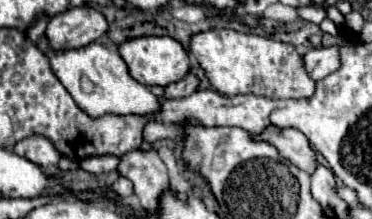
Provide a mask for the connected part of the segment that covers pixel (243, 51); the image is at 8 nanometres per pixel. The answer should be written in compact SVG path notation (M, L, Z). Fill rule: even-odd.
M208 30L192 38L190 56L206 70L212 88L224 96L258 94L268 98L310 98L316 90L316 80L312 80L304 66L304 56L292 44L258 34Z

